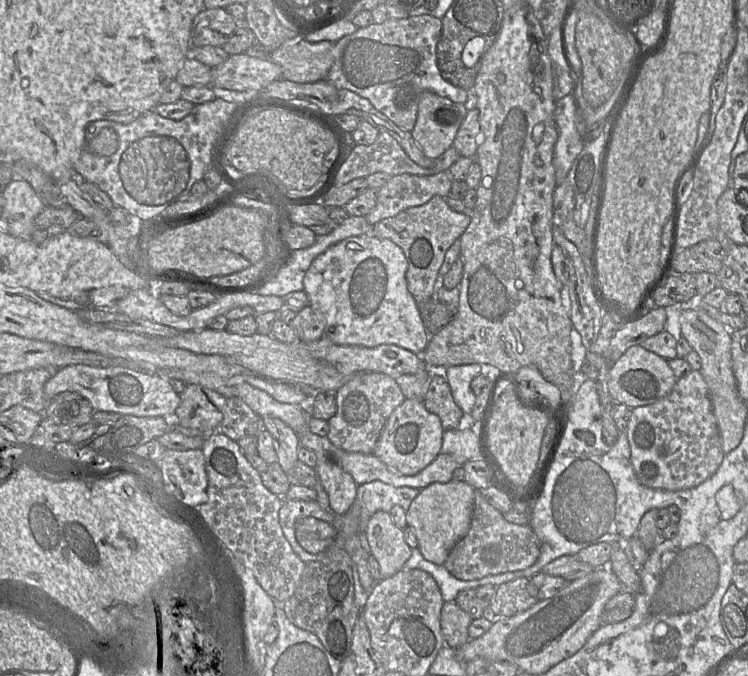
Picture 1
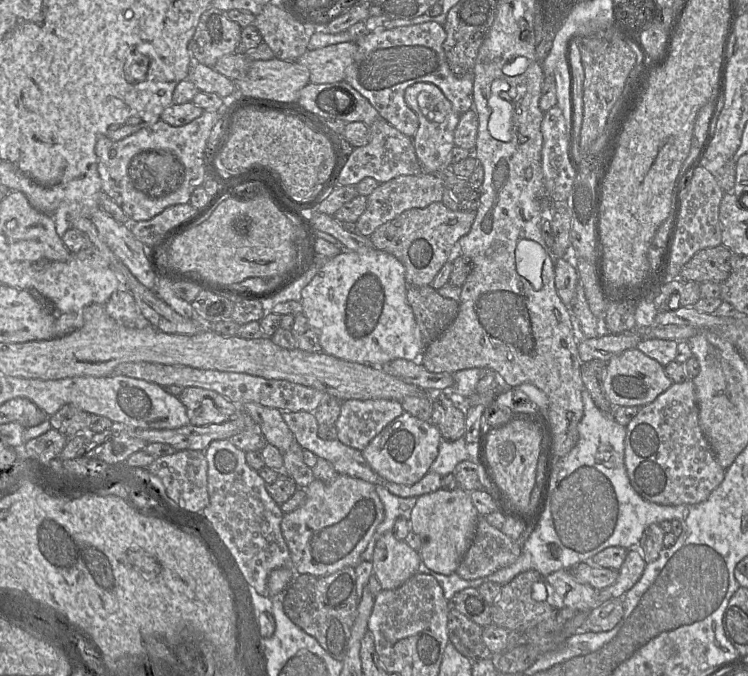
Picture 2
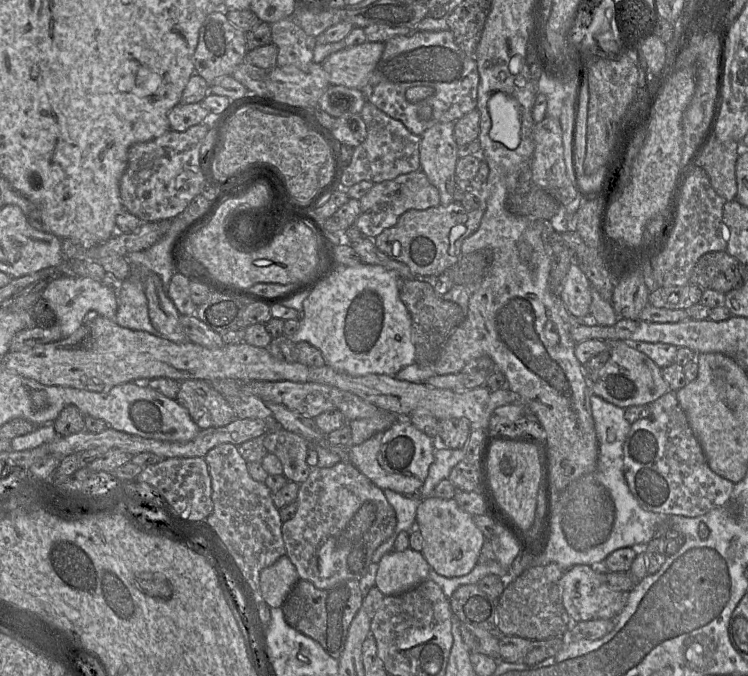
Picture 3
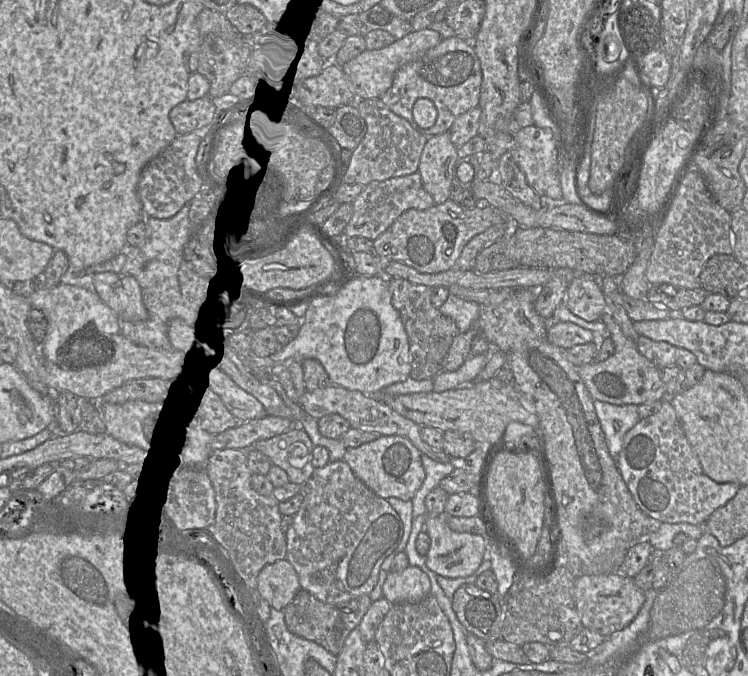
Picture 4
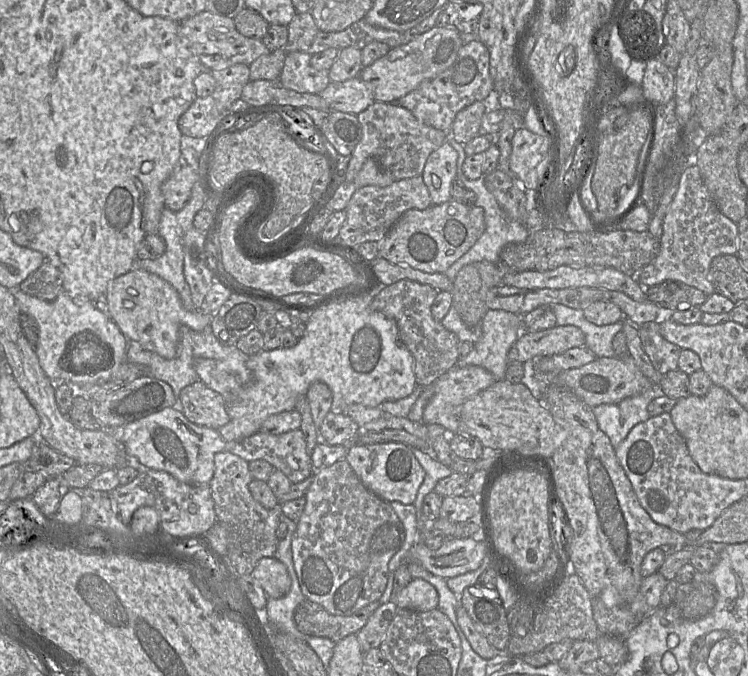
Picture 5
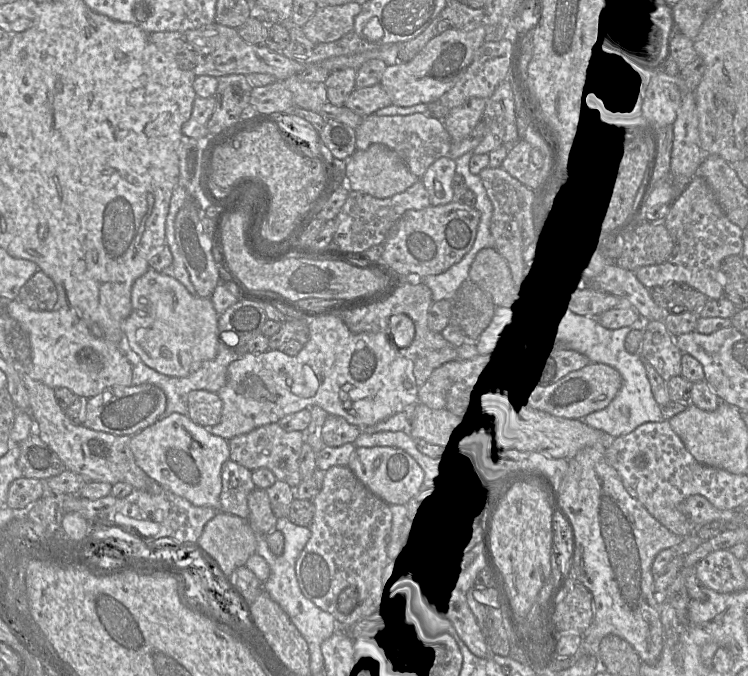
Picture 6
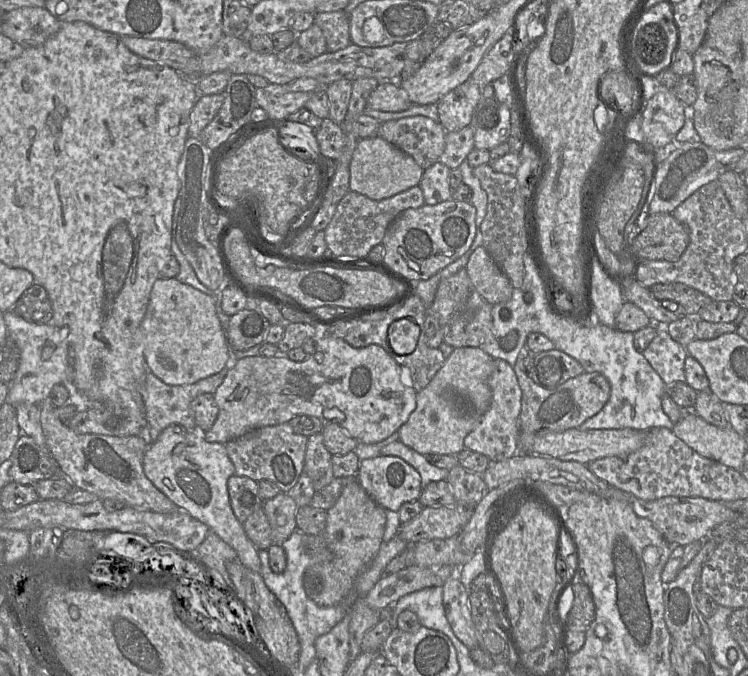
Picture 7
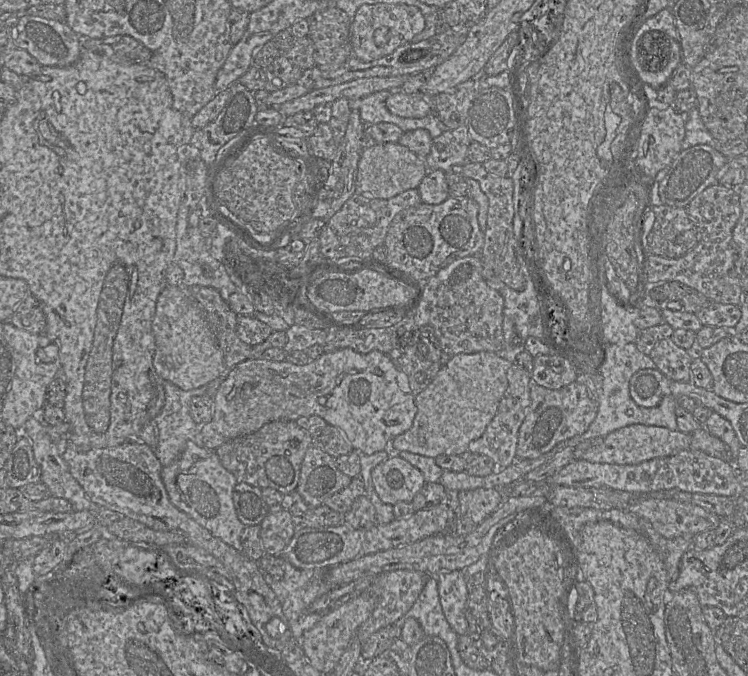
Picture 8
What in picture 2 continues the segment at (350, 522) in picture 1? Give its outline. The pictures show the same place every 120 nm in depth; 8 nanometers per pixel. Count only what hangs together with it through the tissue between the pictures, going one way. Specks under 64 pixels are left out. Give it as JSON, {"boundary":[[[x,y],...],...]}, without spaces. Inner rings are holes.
{"boundary":[[[375,485],[375,488],[380,500],[383,503],[385,515],[383,522],[377,527],[367,548],[361,555],[361,560],[367,560],[371,562],[376,542],[386,532],[393,530],[394,523],[398,517],[404,517],[407,520],[410,519],[412,509],[415,506],[418,498],[415,496],[406,498],[396,496],[381,485]]]}

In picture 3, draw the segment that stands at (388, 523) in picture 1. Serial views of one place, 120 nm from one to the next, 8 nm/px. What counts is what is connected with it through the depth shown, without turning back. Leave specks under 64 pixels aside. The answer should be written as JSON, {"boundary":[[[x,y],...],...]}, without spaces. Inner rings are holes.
{"boundary":[[[392,550],[378,563],[376,586],[385,596],[402,594],[429,579],[429,570],[422,552]]]}

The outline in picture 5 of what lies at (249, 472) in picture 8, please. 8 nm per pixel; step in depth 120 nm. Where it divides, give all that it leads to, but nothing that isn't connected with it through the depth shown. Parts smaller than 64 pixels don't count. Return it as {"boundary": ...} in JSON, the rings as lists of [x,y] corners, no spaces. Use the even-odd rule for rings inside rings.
{"boundary":[[[300,429],[291,430],[282,434],[258,431],[240,442],[226,442],[225,451],[235,454],[247,462],[265,460],[275,469],[284,473],[292,484],[305,480],[314,471],[311,455],[307,450],[305,436]]]}

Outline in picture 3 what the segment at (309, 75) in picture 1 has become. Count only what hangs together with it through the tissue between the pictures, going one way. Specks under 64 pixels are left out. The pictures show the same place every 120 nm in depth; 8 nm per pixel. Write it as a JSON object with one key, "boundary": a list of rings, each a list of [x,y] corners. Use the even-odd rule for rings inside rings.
{"boundary":[[[365,42],[330,54],[321,63],[331,85],[361,90],[384,51],[383,42]]]}

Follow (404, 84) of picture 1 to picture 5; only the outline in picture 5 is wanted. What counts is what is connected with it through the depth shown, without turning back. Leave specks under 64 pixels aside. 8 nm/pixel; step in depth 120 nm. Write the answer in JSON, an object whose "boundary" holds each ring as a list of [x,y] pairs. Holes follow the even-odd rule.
{"boundary":[[[472,40],[459,49],[455,62],[449,68],[435,78],[423,81],[416,89],[392,103],[409,110],[421,123],[450,132],[458,112],[476,101],[485,100],[493,90],[489,51],[480,40]]]}

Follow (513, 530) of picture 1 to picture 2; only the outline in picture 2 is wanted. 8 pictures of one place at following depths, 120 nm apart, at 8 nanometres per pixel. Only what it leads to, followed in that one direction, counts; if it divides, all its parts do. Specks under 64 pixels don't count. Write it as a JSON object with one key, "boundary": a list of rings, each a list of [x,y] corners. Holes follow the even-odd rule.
{"boundary":[[[479,515],[473,541],[455,573],[467,580],[488,576],[513,564],[521,549],[517,541],[491,526],[485,515]]]}

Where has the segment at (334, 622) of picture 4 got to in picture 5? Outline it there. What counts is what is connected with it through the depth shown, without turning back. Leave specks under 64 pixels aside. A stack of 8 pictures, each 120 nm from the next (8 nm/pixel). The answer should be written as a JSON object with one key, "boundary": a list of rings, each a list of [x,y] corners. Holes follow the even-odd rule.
{"boundary":[[[305,599],[294,612],[297,629],[309,636],[325,637],[335,643],[351,634],[357,634],[380,602],[374,601],[349,616],[330,614],[321,605]]]}

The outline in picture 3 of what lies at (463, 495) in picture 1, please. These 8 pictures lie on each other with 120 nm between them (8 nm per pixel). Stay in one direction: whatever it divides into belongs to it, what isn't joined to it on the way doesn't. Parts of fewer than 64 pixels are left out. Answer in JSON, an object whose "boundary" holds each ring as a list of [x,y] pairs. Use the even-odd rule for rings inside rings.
{"boundary":[[[454,498],[422,499],[416,510],[416,523],[423,537],[422,554],[436,573],[447,578],[460,577],[477,565],[486,538],[475,525],[473,516],[462,510]]]}

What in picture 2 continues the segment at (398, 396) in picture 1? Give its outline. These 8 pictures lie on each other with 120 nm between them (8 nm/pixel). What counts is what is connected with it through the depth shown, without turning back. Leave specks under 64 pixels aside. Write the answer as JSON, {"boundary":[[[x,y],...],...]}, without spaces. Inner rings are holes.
{"boundary":[[[348,399],[341,401],[341,412],[335,422],[337,439],[346,446],[364,450],[372,439],[404,412],[401,402],[389,399]]]}

